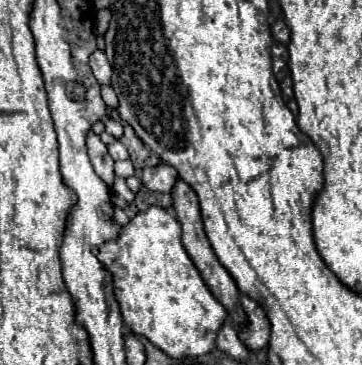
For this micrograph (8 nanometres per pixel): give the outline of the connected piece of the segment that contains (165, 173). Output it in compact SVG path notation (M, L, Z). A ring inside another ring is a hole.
M159 163L155 167L145 167L141 171L141 183L149 191L169 193L173 189L175 181L177 181L177 171L171 165L165 165L165 163Z

